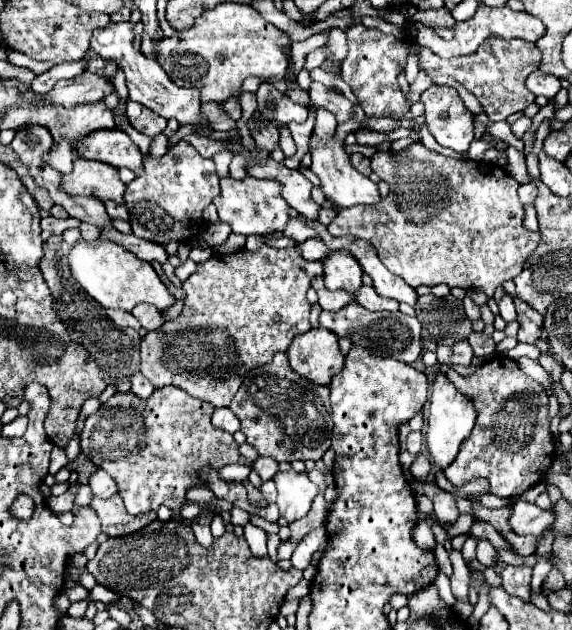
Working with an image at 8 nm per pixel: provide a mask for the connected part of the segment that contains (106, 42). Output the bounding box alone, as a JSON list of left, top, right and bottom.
[91,24,199,124]

